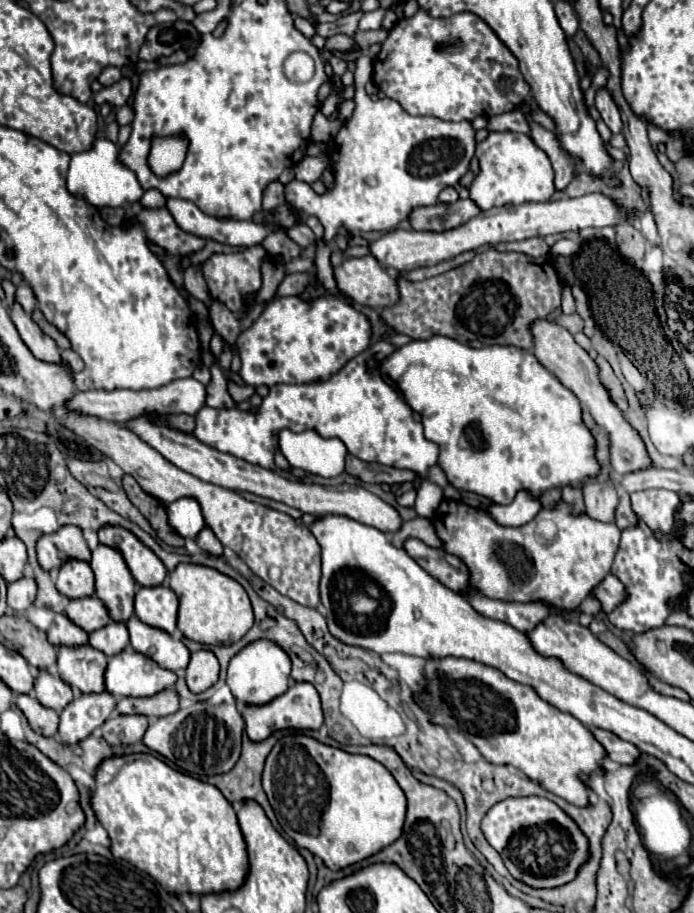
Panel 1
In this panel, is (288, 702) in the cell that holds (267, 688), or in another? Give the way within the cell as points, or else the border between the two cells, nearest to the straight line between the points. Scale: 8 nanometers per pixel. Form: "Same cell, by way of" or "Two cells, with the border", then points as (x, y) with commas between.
Two cells, with the border (237, 703), (252, 706), (267, 705), (267, 703), (276, 699), (279, 695), (286, 693), (291, 681)

